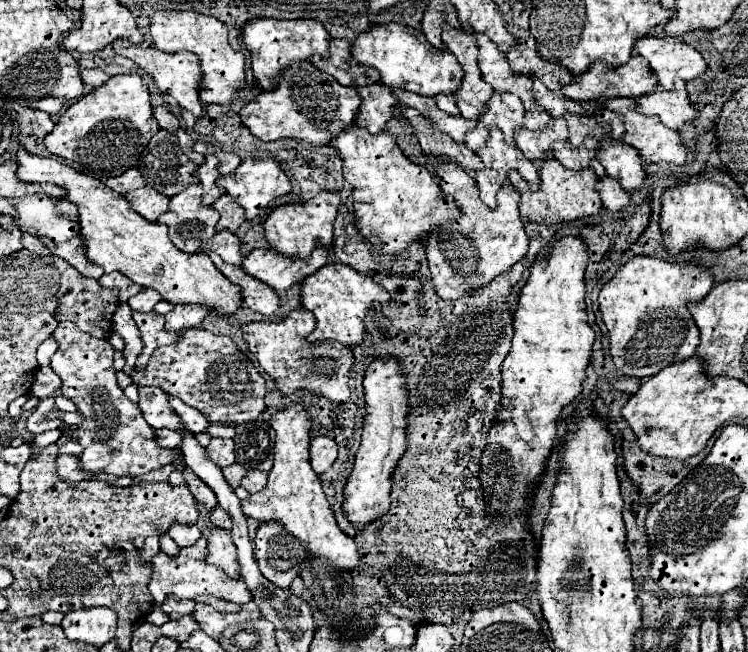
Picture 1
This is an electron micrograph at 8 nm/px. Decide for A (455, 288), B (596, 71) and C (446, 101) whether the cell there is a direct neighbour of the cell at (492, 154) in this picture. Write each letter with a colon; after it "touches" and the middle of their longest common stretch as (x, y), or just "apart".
A: touches (480, 196)
B: apart
C: apart

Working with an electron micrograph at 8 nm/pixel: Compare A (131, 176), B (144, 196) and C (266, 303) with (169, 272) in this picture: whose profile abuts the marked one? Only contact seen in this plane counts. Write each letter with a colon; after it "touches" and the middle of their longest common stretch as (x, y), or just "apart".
A: touches (113, 189)
B: touches (137, 212)
C: touches (224, 275)

